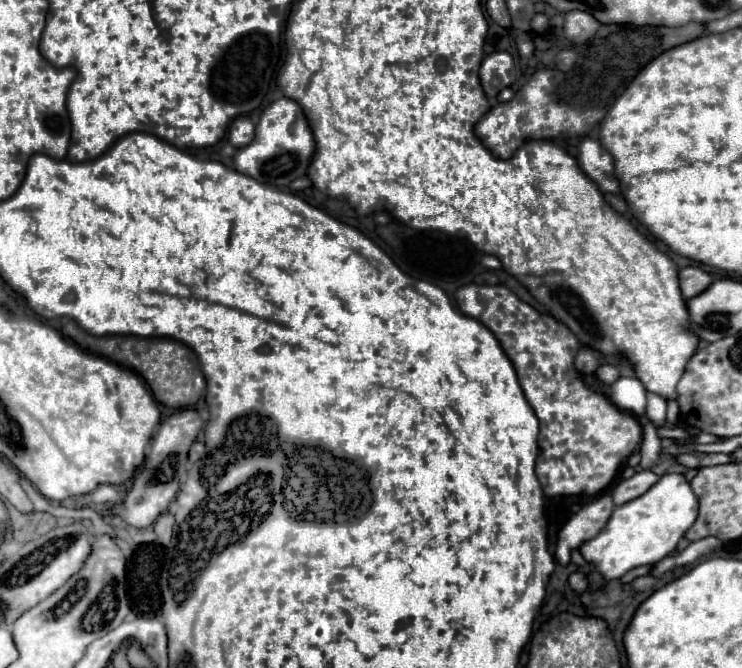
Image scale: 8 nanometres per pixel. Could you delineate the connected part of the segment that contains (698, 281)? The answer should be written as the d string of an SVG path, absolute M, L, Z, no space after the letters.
M695 266L683 268L683 270L679 272L679 284L681 284L681 292L683 292L685 300L701 294L711 282L713 282L711 274L707 274L707 272L701 270L701 268L695 268Z

